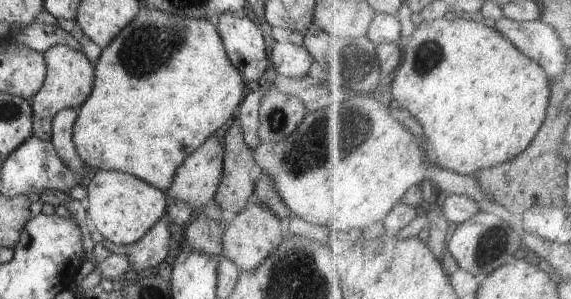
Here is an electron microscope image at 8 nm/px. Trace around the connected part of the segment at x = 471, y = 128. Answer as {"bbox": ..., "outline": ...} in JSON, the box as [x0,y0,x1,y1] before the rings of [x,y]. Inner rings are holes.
{"bbox":[393,16,553,175],"outline":[[[446,16],[444,19],[425,21],[419,25],[413,36],[404,44],[404,61],[402,68],[396,73],[393,86],[395,104],[401,107],[406,114],[413,115],[424,128],[426,138],[432,140],[436,148],[437,162],[446,170],[452,170],[463,175],[478,174],[482,169],[492,168],[516,160],[526,152],[542,130],[549,115],[549,108],[553,99],[553,83],[544,66],[530,58],[513,41],[508,40],[502,32],[494,27],[486,26],[484,22],[475,22],[472,17],[458,18]]]}

